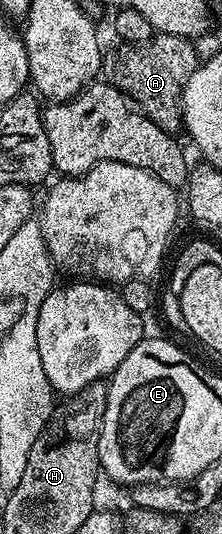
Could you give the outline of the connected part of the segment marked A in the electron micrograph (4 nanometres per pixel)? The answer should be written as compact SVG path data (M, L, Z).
M160 32L151 36L148 42L123 49L110 68L109 79L144 115L152 118L156 126L171 134L177 133L182 128L182 88L200 63L195 41Z

